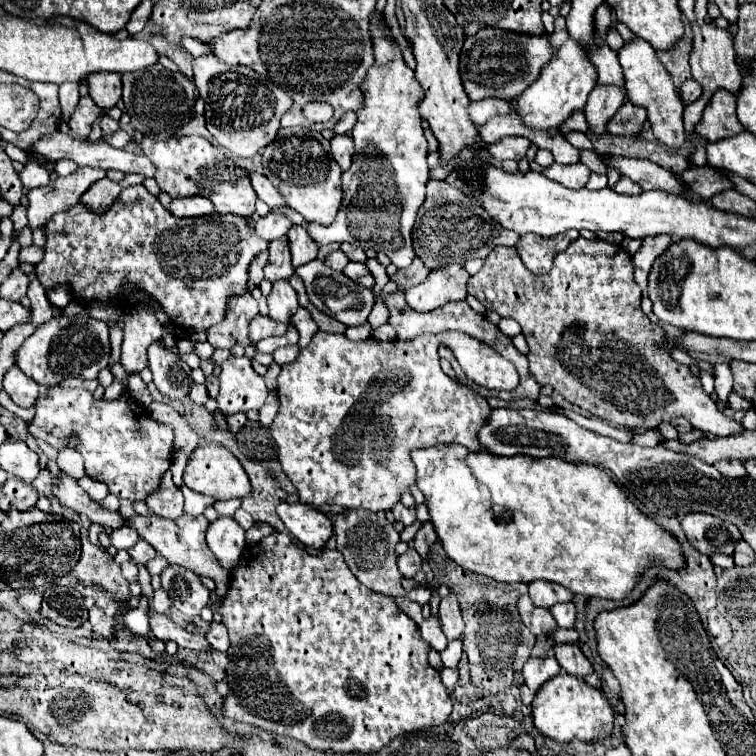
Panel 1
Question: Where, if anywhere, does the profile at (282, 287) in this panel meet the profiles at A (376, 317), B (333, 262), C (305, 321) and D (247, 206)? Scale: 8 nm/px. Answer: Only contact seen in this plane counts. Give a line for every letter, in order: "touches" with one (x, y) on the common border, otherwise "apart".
A: apart
B: apart
C: touches (293, 314)
D: apart

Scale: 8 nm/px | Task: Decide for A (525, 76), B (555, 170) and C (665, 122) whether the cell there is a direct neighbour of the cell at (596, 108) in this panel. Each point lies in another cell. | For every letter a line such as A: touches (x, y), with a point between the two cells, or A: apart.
A: apart
B: apart
C: touches (626, 92)

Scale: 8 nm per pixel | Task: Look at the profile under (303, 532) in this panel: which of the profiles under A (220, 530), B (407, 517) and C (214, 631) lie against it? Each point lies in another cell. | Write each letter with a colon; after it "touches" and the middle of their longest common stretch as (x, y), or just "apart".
A: apart
B: apart
C: apart

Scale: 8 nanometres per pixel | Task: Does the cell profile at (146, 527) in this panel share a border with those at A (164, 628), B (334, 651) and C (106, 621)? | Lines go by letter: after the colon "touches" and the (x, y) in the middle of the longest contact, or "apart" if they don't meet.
A: apart
B: touches (228, 586)
C: apart

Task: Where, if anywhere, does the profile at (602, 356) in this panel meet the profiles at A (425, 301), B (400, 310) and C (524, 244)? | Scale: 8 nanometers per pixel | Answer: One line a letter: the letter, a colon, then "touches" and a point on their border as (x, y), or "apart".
A: touches (466, 285)
B: touches (531, 371)
C: touches (532, 271)

